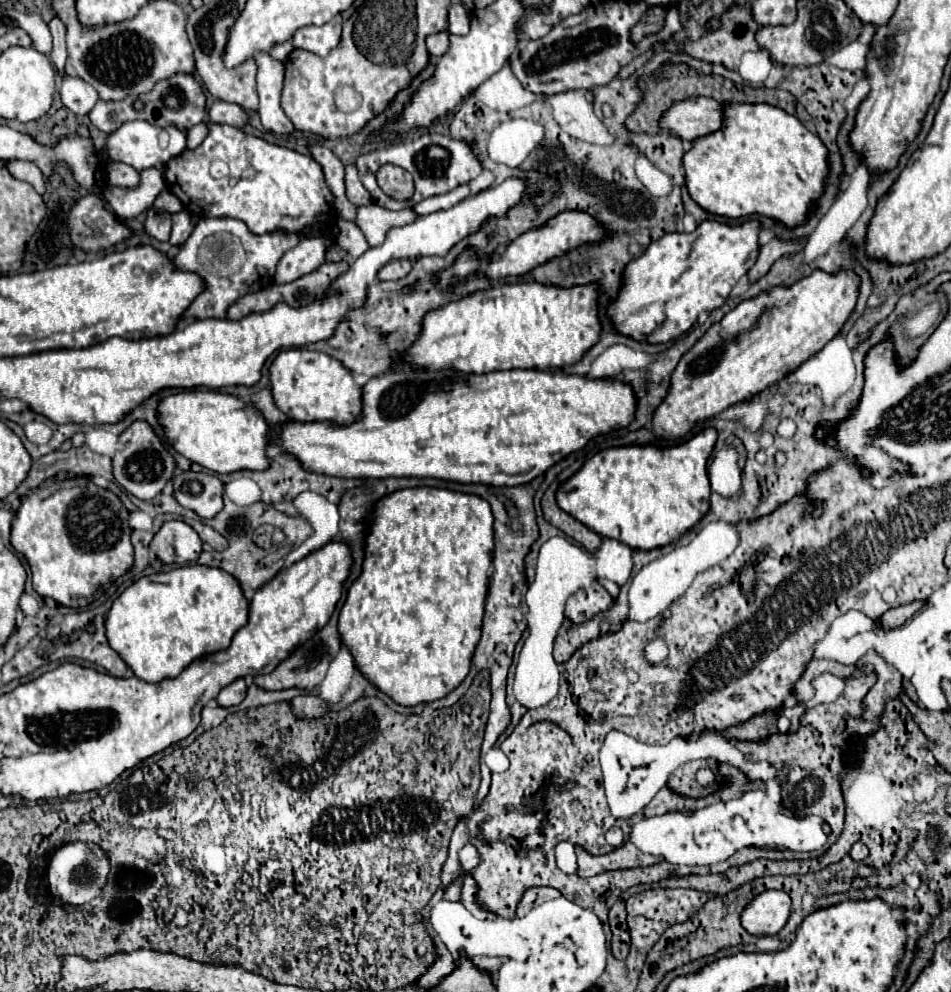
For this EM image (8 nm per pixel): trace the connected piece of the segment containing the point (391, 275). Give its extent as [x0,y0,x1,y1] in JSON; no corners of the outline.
[379,260,411,280]

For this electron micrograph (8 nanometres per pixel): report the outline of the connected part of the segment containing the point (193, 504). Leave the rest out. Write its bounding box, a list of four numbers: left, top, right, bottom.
[173,470,225,518]

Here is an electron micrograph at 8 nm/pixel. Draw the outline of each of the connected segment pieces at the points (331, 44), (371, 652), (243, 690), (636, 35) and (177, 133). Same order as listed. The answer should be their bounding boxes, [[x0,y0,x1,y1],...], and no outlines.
[[293,16,343,56],[339,488,495,706],[217,678,247,708],[631,6,667,42],[103,120,187,170]]

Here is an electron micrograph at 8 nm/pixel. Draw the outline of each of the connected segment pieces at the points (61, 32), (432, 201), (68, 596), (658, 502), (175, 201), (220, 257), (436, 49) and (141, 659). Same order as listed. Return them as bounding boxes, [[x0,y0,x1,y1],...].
[[49,18,67,78],[413,184,471,216],[11,482,133,610],[557,428,717,550],[153,190,183,214],[173,218,301,318],[427,32,449,56],[107,566,249,682]]

